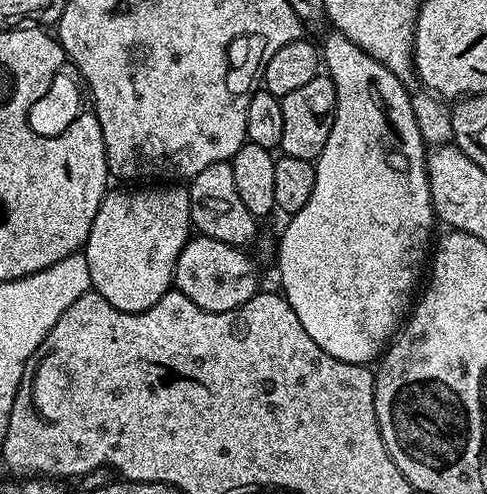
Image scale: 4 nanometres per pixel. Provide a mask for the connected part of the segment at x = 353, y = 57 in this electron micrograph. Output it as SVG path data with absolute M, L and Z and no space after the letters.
M332 29L322 43L322 63L326 68L326 74L334 81L336 90L336 112L334 113L334 125L330 125L330 137L326 137L326 145L322 153L314 161L316 176L314 177L314 193L310 193L310 201L302 205L289 219L280 235L280 248L276 251L276 271L280 274L280 287L284 299L294 309L298 316L298 322L302 329L314 340L314 345L330 357L347 363L371 364L381 358L382 352L387 348L390 340L397 334L398 328L405 322L406 316L414 306L414 300L421 286L420 274L425 274L426 260L430 255L432 239L432 223L434 224L434 212L432 198L430 197L430 185L428 184L428 165L426 162L426 144L422 133L418 129L418 121L414 121L412 109L412 95L404 88L405 82L398 78L390 69L386 69L370 53L358 49L354 41L350 41L342 32Z

